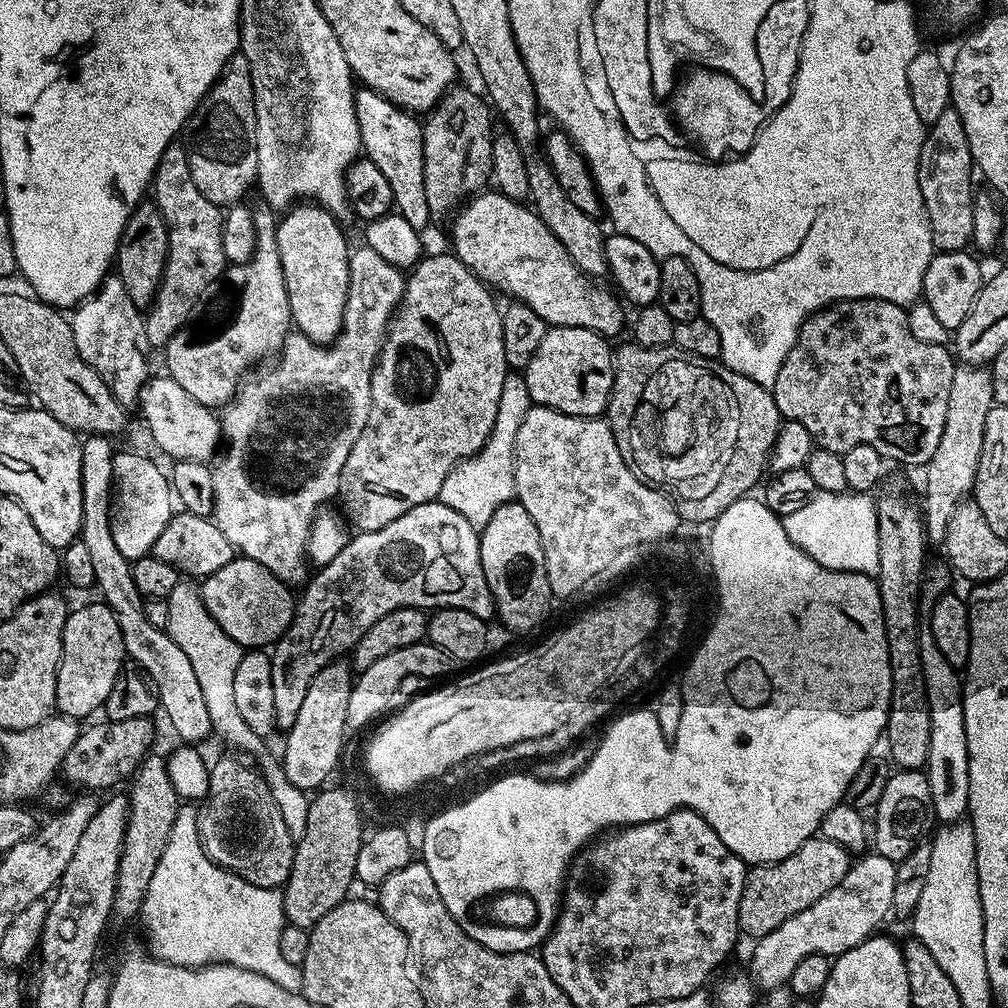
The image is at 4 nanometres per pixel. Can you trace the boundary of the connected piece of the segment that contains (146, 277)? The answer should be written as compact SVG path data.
M152 202L137 204L122 230L114 257L115 275L120 277L122 286L126 286L126 294L130 294L130 302L134 302L134 306L147 310L152 305L164 277L167 257L168 231L159 208Z

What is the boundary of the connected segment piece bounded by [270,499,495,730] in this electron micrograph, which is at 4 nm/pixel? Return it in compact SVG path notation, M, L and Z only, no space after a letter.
M435 499L429 503L423 503L420 506L414 506L402 514L402 517L396 518L394 522L388 523L380 530L355 533L348 541L338 556L321 567L315 575L311 577L303 585L302 591L299 593L298 599L295 601L296 612L292 616L292 621L287 630L284 631L283 640L279 641L271 649L272 657L272 681L274 682L274 714L276 715L276 727L280 730L287 730L294 726L294 718L298 718L298 709L301 708L303 700L306 698L306 690L310 690L310 682L314 682L314 678L326 665L333 663L343 654L351 653L352 647L358 642L358 638L362 638L362 634L374 626L378 619L384 618L386 614L393 613L394 610L402 608L423 608L425 610L435 610L438 608L456 608L470 610L478 618L489 621L495 615L495 604L493 596L490 594L489 583L486 582L485 571L482 570L481 554L480 554L480 538L478 530L470 526L466 518L462 518L462 514L458 514L458 510L450 510L450 506Z

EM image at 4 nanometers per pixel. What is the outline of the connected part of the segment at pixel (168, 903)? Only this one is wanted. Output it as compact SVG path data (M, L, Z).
M181 806L178 810L166 848L162 851L157 869L150 879L139 913L144 918L147 951L157 960L183 968L203 968L206 964L233 964L254 974L262 974L270 978L270 982L278 982L282 990L300 992L301 965L286 962L286 958L282 958L282 950L278 950L278 938L286 923L283 891L279 887L263 888L251 885L212 861L201 844L196 814L197 809L192 806Z

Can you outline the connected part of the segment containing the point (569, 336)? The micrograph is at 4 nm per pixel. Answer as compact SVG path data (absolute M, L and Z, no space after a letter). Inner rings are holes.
M549 327L541 345L534 350L522 375L526 382L526 390L530 394L533 405L552 408L567 416L591 416L600 418L608 411L608 399L612 396L612 387L616 377L614 348L605 337L594 330L585 328Z

